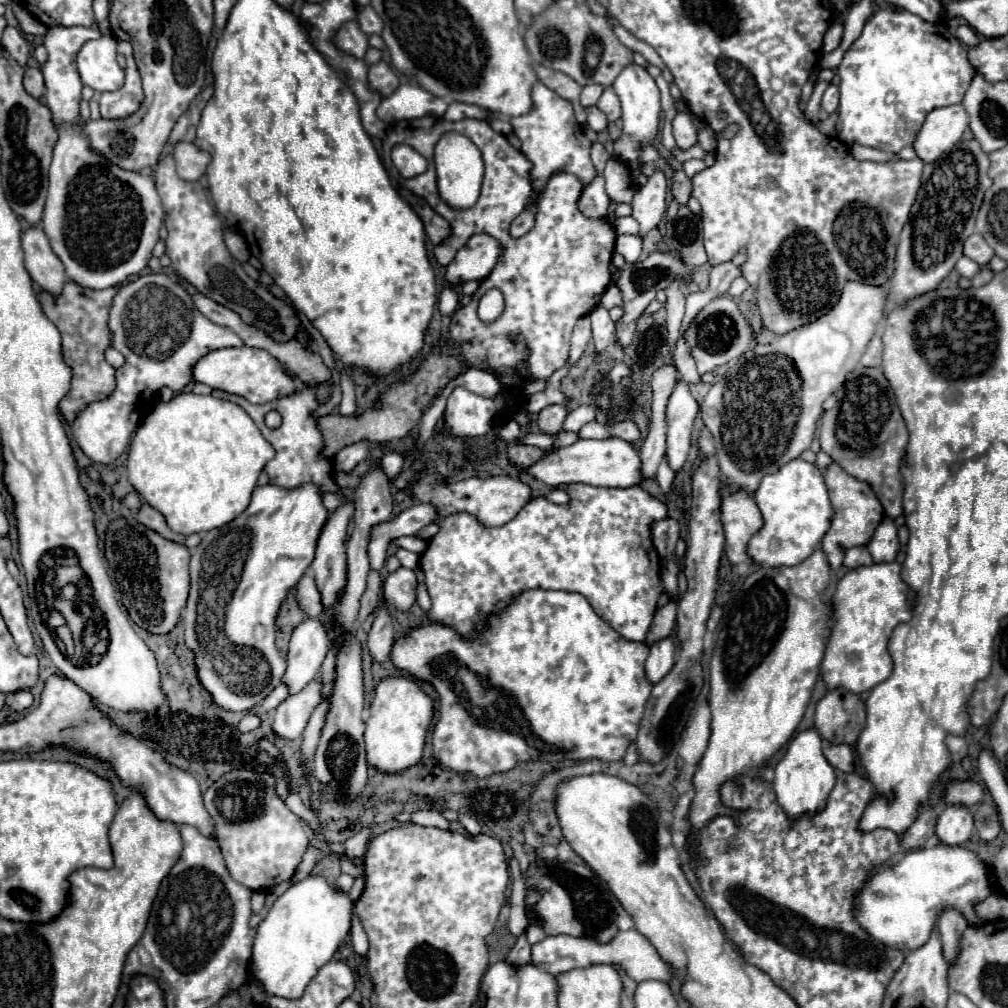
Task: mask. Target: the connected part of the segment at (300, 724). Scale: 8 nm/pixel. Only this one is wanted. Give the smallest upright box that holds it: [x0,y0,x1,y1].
[273,676,323,740]

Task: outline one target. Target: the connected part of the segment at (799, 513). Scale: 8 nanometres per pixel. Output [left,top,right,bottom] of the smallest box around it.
[749,460,833,566]

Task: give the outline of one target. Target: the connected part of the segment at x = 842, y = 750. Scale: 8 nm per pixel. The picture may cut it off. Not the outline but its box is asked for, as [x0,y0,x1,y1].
[823,740,855,772]

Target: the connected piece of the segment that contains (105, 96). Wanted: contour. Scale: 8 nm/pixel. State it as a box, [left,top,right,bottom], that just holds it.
[99,40,143,120]

